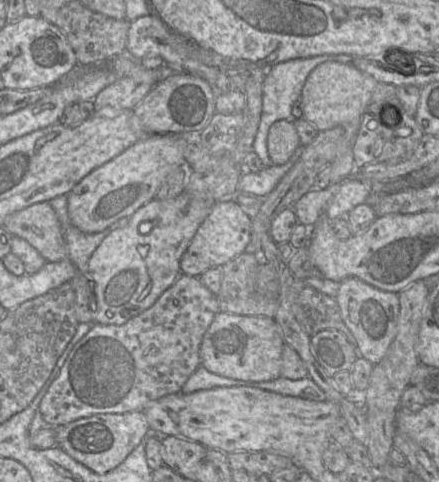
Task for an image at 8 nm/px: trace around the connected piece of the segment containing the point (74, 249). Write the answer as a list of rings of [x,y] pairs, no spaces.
[[[67,194],[60,195],[49,202],[61,224],[62,233],[67,244],[68,258],[76,266],[78,272],[87,271],[90,257],[109,233],[126,226],[129,222],[129,217],[123,217],[101,232],[84,233],[74,226],[69,219]]]

